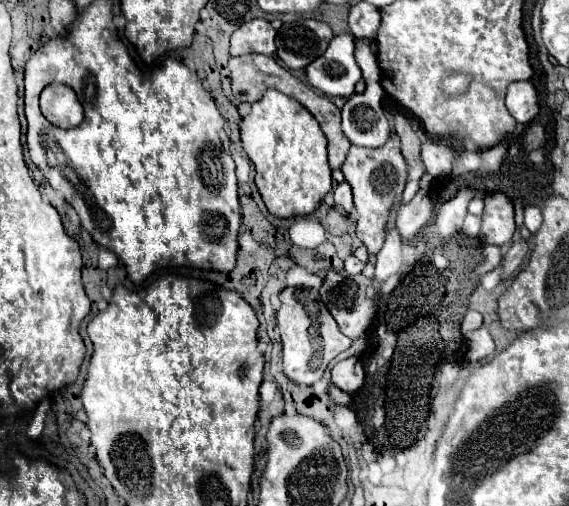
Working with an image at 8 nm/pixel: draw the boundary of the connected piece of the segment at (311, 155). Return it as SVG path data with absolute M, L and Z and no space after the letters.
M267 90L243 118L239 134L245 154L255 164L257 190L273 216L307 216L321 204L331 190L331 168L327 164L327 138L309 110L279 90Z

